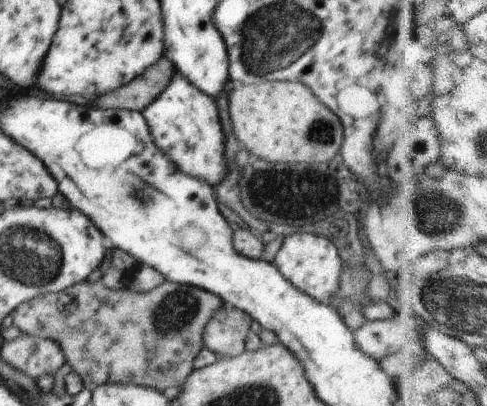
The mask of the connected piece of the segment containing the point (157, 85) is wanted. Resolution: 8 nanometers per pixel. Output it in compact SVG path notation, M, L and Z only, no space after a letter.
M162 57L128 85L120 86L110 93L95 98L90 103L102 109L142 112L166 89L174 73L176 71L173 63L168 58Z

